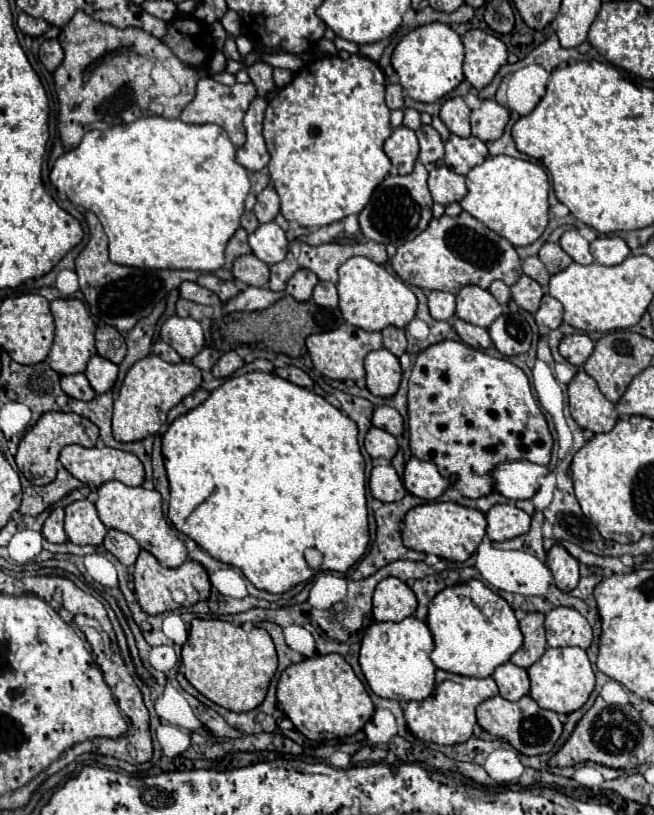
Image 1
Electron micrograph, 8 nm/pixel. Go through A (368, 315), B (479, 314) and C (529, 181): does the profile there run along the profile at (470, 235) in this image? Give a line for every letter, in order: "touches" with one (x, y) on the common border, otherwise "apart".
A: touches (401, 279)
B: touches (474, 285)
C: touches (490, 229)

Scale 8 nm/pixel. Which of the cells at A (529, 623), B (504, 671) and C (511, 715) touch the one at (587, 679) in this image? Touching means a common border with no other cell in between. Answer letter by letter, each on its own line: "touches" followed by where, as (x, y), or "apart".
A: touches (538, 658)
B: touches (529, 681)
C: touches (543, 707)

